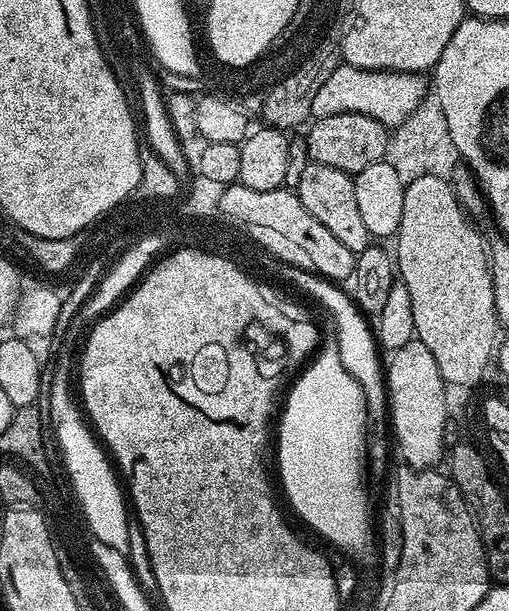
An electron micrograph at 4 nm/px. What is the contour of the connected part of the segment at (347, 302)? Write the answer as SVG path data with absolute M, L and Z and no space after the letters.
M282 265L278 273L290 285L295 285L302 293L307 293L314 301L319 301L328 312L334 316L334 325L338 328L338 349L336 356L352 375L352 378L363 389L367 403L368 428L368 457L371 462L378 461L385 455L386 449L382 446L382 436L388 433L388 394L386 391L386 375L383 358L378 358L380 346L376 340L375 330L364 316L361 309L354 304L354 300L344 292L335 282L318 276L309 268L297 269L294 265Z

